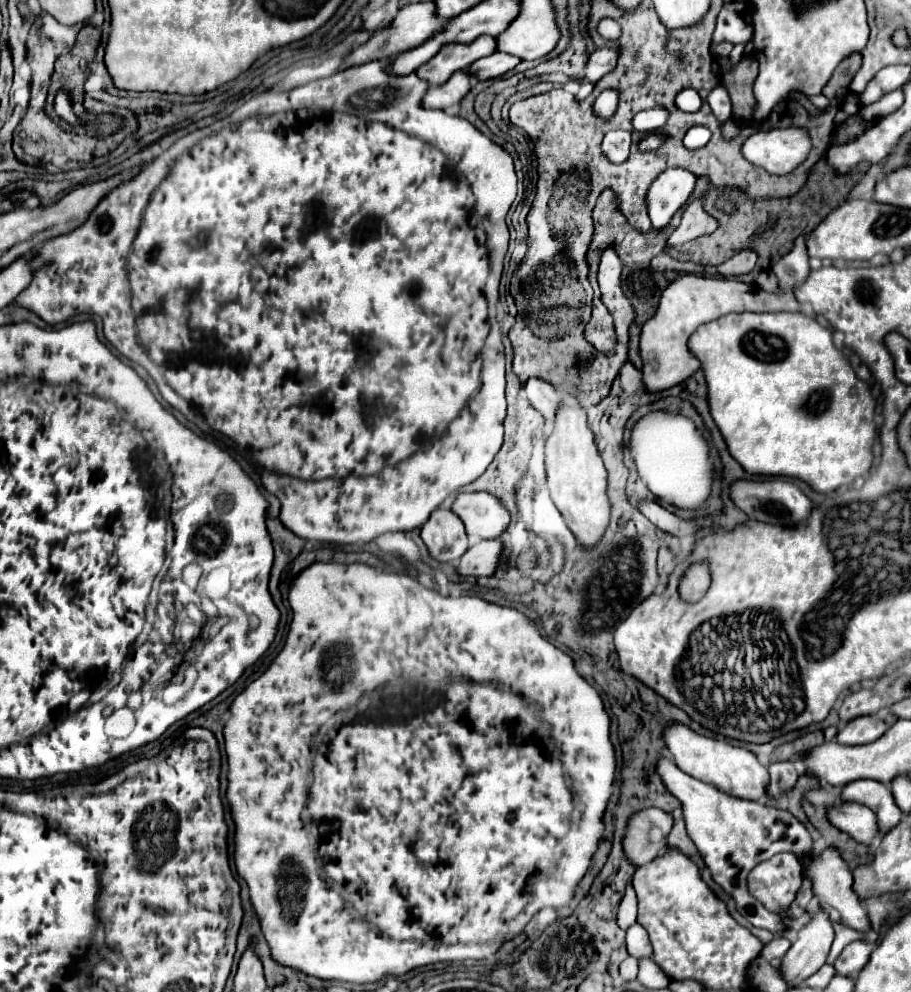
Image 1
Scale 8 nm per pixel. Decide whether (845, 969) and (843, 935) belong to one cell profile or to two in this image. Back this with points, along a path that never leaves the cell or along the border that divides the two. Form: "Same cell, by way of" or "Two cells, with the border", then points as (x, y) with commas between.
Two cells, with the border (833, 965), (837, 957), (843, 952), (843, 949), (849, 946), (849, 943), (862, 939), (875, 942)

